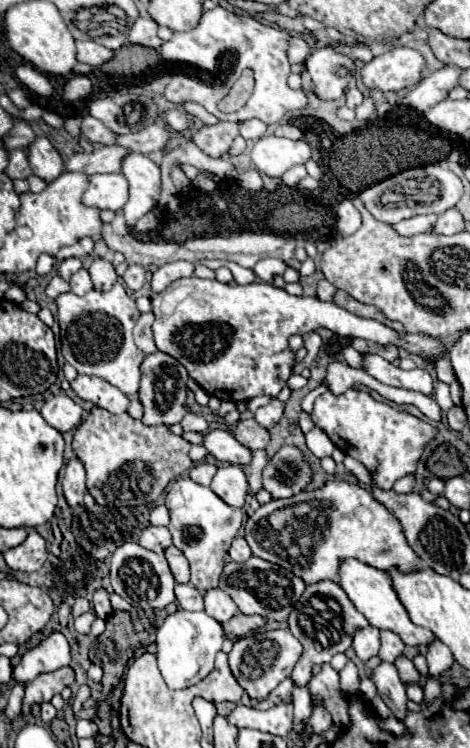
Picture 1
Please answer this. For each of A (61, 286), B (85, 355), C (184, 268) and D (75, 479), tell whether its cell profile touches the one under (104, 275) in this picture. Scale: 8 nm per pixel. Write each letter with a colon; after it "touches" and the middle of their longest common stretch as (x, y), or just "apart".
A: apart
B: touches (106, 290)
C: apart
D: apart

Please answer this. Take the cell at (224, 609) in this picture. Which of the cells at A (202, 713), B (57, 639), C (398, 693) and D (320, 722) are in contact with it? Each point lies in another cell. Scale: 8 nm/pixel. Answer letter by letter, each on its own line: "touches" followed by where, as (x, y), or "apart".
A: apart
B: apart
C: apart
D: apart

